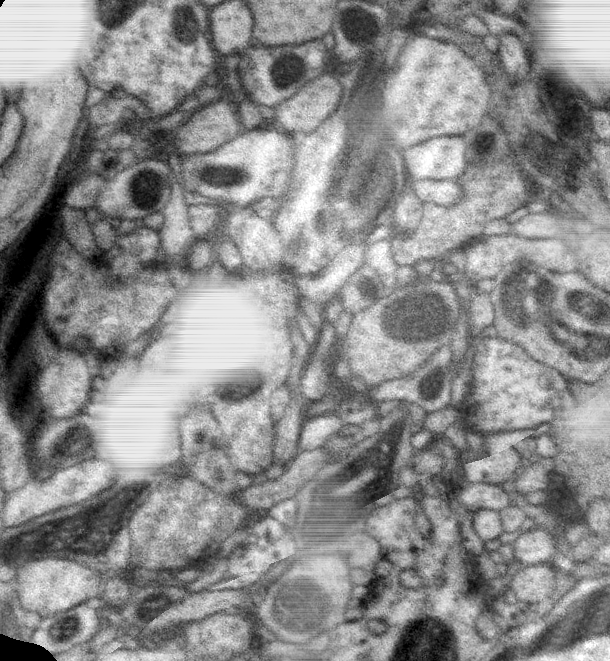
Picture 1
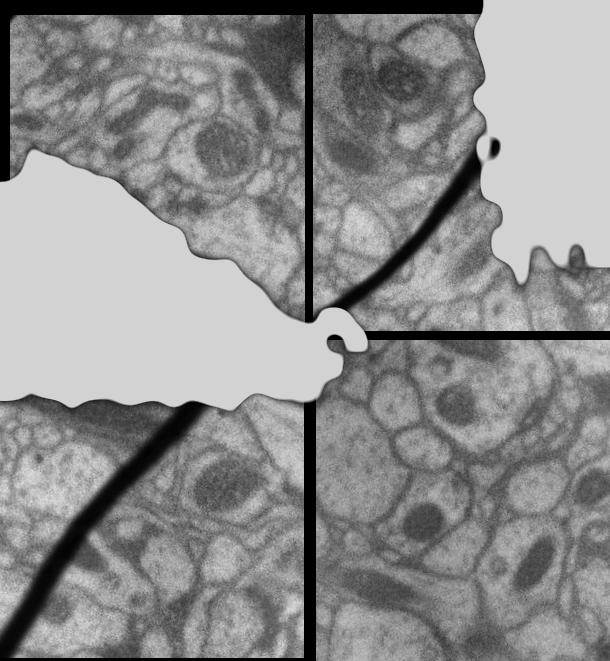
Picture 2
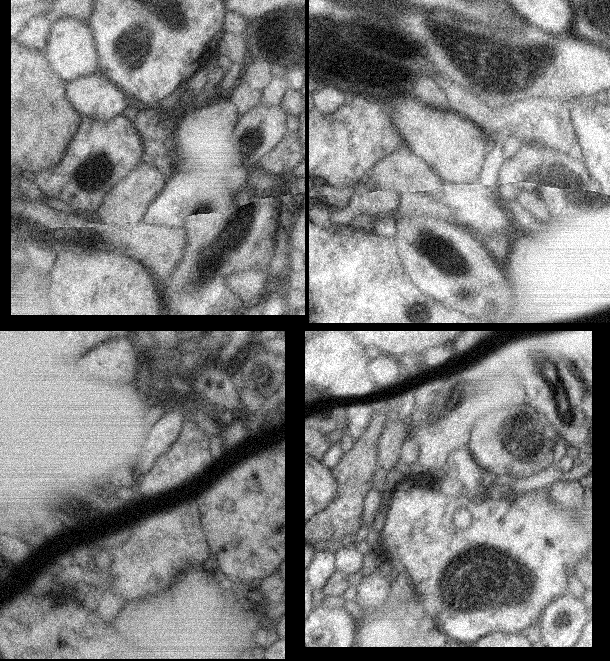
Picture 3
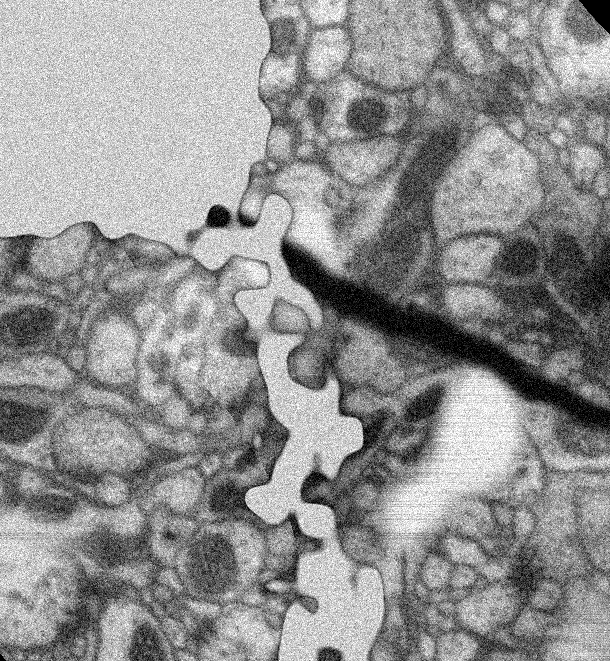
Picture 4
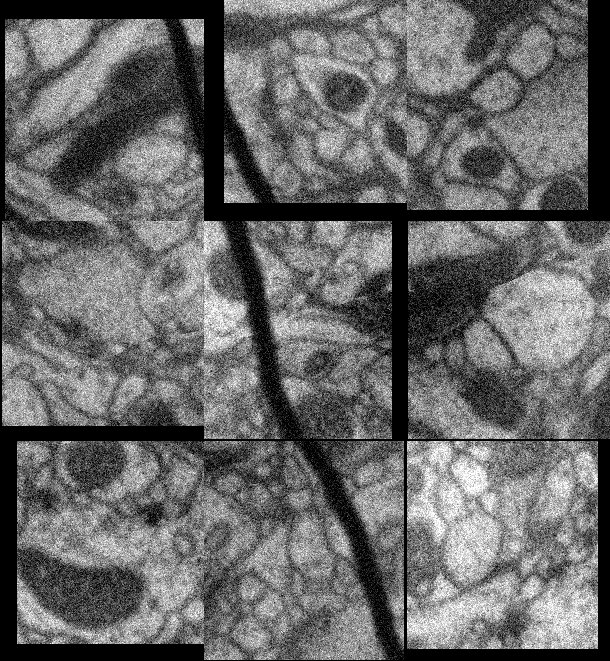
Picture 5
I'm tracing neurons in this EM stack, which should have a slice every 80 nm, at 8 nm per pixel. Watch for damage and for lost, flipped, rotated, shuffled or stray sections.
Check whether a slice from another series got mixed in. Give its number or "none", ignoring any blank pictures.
none

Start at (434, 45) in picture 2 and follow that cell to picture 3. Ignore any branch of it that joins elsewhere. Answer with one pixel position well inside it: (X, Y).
(115, 361)

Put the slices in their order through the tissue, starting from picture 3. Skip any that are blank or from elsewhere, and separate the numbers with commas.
3, 2, 4, 1, 5

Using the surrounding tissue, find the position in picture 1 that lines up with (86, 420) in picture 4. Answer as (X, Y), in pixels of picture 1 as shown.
(155, 509)

